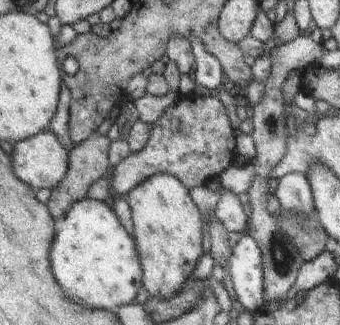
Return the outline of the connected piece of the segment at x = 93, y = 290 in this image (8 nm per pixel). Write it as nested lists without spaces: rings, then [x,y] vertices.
[[[87,197],[77,200],[62,217],[54,241],[53,273],[73,301],[89,305],[89,309],[134,303],[142,286],[140,252],[113,205]]]

